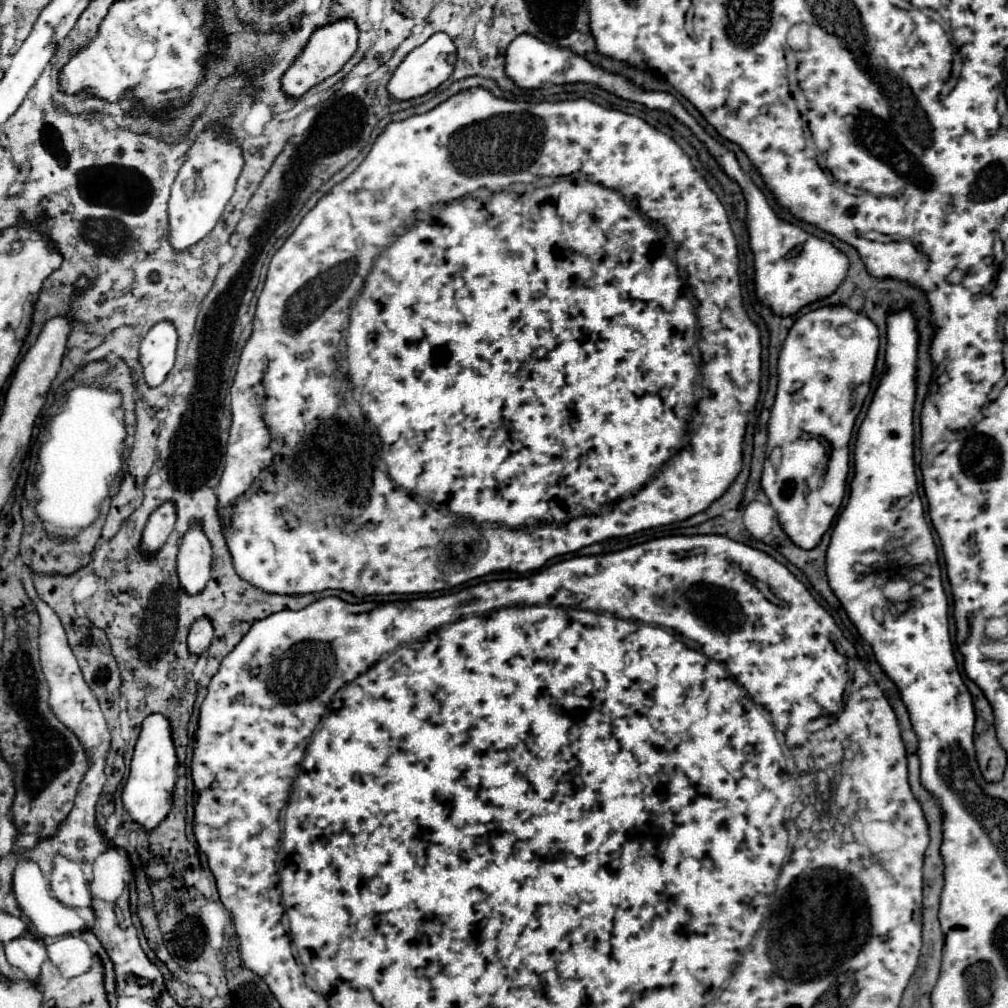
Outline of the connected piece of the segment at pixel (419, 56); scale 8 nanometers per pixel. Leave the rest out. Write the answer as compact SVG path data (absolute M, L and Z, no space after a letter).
M437 32L427 42L423 42L421 46L417 46L405 56L405 60L393 72L393 78L389 80L387 90L393 96L393 100L409 100L415 96L423 96L435 90L441 82L445 82L453 74L455 60L457 60L457 48L453 40L445 32Z

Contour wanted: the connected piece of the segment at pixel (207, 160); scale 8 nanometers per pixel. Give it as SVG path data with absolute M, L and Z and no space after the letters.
M213 128L199 134L197 142L187 152L187 162L181 166L179 176L171 188L169 198L169 246L175 252L187 250L203 240L219 222L225 204L235 192L235 182L243 170L243 156L239 144L229 144Z

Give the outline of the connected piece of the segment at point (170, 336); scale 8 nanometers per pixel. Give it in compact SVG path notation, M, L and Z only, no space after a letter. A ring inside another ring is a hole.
M159 322L155 324L141 342L139 362L143 366L147 386L159 386L175 364L177 332L173 324Z

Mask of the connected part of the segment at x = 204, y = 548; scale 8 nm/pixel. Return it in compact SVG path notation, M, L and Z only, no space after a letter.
M193 526L183 536L177 554L179 584L189 596L195 596L205 588L209 572L211 572L211 544L201 532L201 528Z

